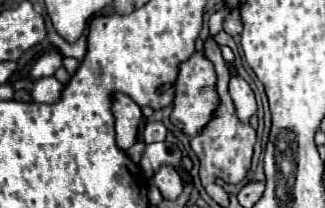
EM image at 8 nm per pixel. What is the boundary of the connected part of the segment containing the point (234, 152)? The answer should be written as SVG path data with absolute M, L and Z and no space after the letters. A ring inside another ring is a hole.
M205 42L203 52L205 52L205 58L211 60L213 66L215 66L215 74L217 74L215 90L217 90L217 96L219 96L219 106L213 112L213 120L209 120L207 126L197 136L191 138L191 148L201 160L199 176L201 176L203 186L209 186L211 180L215 180L215 178L223 178L225 182L237 184L249 172L253 146L255 146L255 130L249 124L241 124L241 120L235 116L235 106L233 106L233 100L227 92L227 84L229 84L231 74L229 74L229 68L227 68L227 64L221 56L221 48L215 42Z

